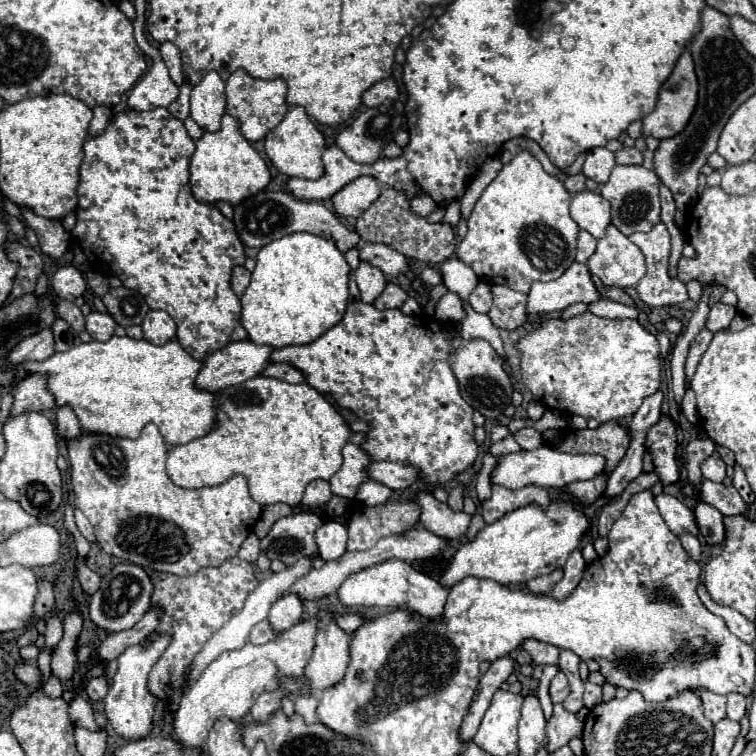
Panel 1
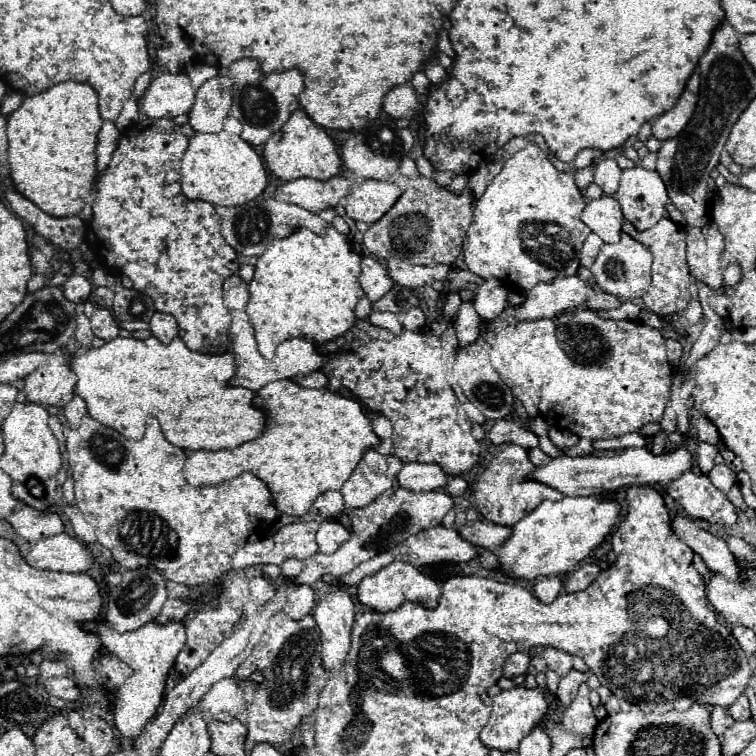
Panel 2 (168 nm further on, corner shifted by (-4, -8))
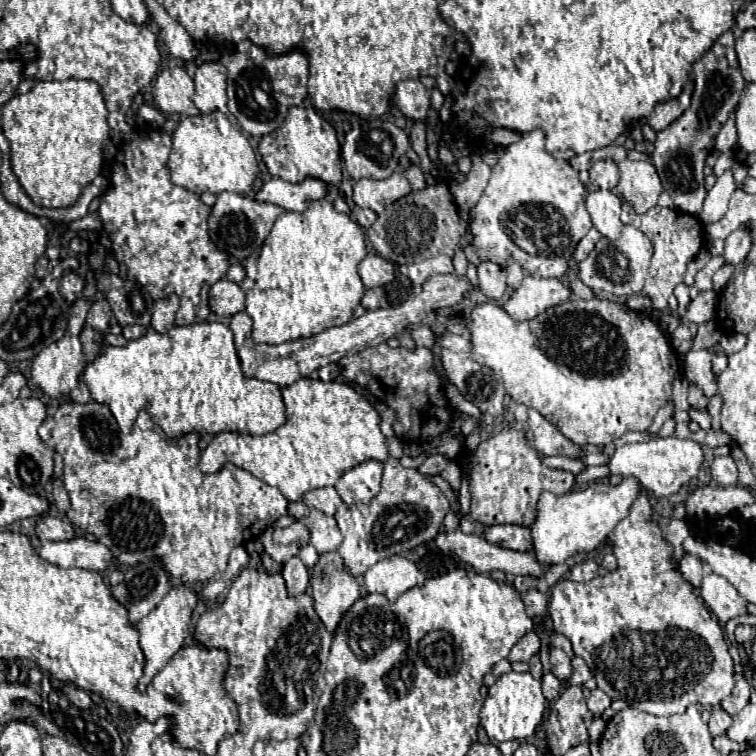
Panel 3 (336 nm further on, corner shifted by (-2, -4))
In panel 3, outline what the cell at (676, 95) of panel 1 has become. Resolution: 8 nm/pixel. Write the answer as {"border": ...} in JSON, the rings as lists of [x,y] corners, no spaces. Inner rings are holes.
{"border":[[[688,83],[683,89],[682,93],[675,98],[670,100],[670,102],[662,102],[654,108],[654,112],[650,114],[648,118],[648,124],[660,132],[660,130],[666,130],[674,120],[678,120],[689,106],[691,102],[691,94],[693,90],[693,85]]]}

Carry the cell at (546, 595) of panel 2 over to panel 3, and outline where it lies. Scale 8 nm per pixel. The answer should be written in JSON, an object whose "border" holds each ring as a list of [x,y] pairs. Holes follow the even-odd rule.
{"border":[[[532,588],[532,590],[528,590],[526,596],[524,596],[524,604],[526,604],[526,612],[528,612],[528,616],[534,618],[534,616],[540,616],[540,614],[546,612],[548,598],[546,598],[544,592]]]}

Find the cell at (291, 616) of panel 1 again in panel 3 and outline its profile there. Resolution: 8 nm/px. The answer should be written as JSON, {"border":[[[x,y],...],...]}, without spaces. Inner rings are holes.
{"border":[[[298,556],[290,558],[284,564],[282,576],[286,580],[286,588],[288,588],[290,596],[298,596],[298,594],[306,592],[306,588],[310,584],[310,572],[308,572],[308,568],[302,564],[302,560]]]}

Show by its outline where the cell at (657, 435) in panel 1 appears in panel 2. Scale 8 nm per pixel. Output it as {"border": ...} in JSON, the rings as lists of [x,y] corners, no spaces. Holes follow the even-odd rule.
{"border":[[[686,472],[678,476],[666,490],[690,518],[704,518],[708,522],[720,524],[734,524],[738,512],[732,502],[708,480],[708,478],[694,478],[694,474]]]}

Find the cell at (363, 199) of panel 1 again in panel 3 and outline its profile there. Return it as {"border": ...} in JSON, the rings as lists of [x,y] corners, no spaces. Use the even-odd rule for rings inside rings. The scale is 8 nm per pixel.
{"border":[[[394,172],[386,180],[362,178],[362,180],[354,182],[352,202],[358,208],[370,208],[372,212],[380,214],[386,206],[390,206],[394,200],[406,196],[410,190],[412,188],[410,188],[408,180],[400,172]]]}

